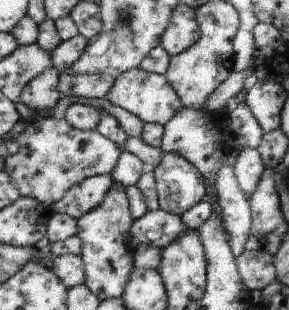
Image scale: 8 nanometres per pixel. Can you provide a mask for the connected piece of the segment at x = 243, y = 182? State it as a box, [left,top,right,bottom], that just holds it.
[233,146,266,197]

